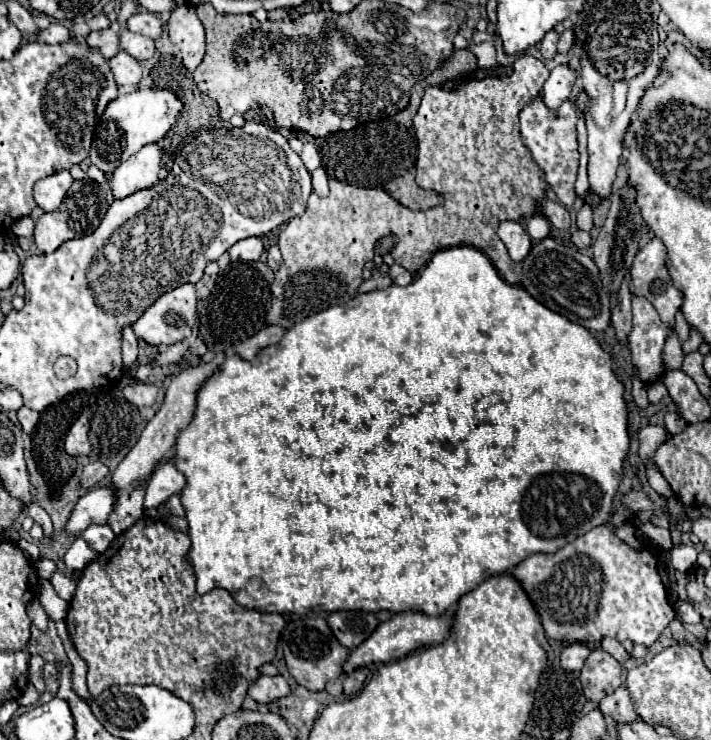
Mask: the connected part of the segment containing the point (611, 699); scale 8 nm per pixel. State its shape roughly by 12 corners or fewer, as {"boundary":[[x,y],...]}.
{"boundary":[[619,687],[599,709],[615,723],[637,721],[629,691]]}

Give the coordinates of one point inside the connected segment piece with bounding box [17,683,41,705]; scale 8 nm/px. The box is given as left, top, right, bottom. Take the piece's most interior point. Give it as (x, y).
(30, 696)

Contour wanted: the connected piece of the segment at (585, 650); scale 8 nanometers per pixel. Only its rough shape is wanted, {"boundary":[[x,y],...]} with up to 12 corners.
{"boundary":[[571,643],[561,651],[561,667],[579,671],[591,649]]}

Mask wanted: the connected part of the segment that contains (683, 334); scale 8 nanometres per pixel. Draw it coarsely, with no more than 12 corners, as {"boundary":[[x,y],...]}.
{"boundary":[[681,311],[675,315],[675,331],[681,341],[689,337],[689,323]]}

